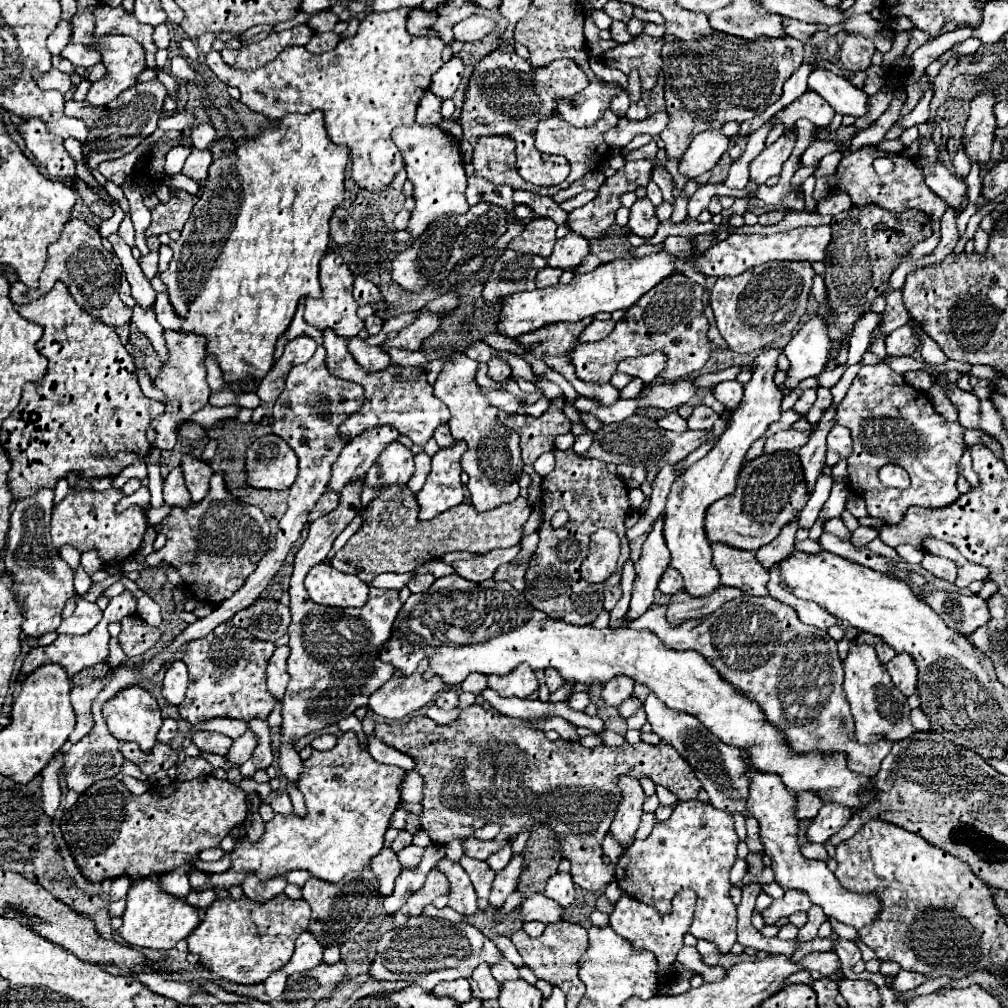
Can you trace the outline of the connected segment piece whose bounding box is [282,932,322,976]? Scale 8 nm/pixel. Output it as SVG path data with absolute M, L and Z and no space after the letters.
M304 932L296 940L296 950L290 958L290 962L282 968L286 976L292 976L294 972L306 972L312 970L322 962L322 950L316 938L310 932Z

